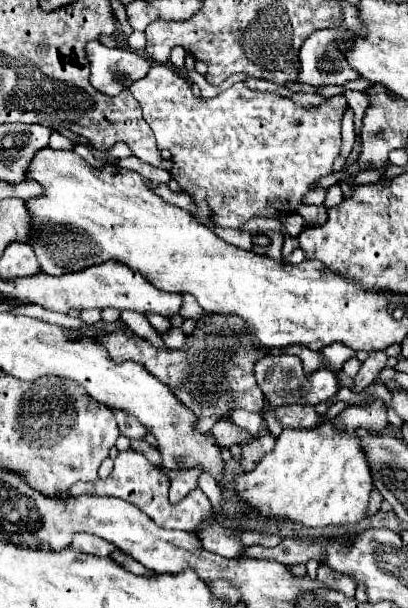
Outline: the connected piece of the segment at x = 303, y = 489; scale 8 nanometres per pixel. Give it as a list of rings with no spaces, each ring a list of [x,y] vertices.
[[[374,401],[368,407],[348,407],[332,423],[324,423],[318,429],[284,429],[276,439],[276,449],[264,455],[254,471],[240,473],[234,479],[234,491],[244,503],[250,505],[252,513],[258,513],[268,521],[276,521],[276,525],[294,523],[302,527],[326,527],[358,523],[366,517],[366,503],[370,499],[370,491],[374,489],[366,455],[360,449],[356,435],[360,427],[376,435],[388,427],[386,407],[382,401]]]

